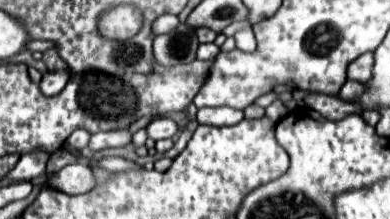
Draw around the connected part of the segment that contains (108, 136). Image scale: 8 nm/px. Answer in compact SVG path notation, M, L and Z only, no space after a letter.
M119 129L119 131L107 131L107 133L95 133L89 141L89 149L91 151L101 151L101 149L109 149L109 147L123 147L131 143L131 135L127 129Z

